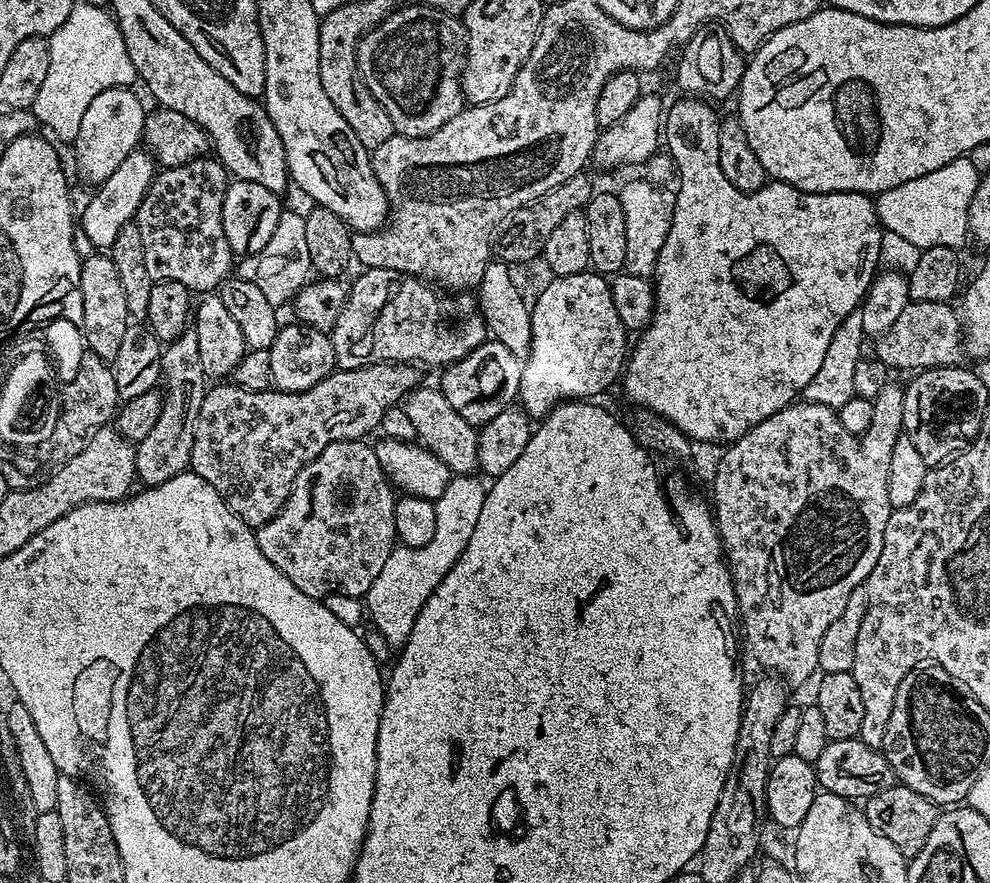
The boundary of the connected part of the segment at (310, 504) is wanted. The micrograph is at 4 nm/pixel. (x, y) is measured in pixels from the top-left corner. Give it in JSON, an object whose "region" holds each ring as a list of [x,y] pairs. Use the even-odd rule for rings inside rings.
{"region":[[[335,440],[330,446],[326,446],[326,450],[322,450],[322,454],[318,454],[318,458],[314,458],[297,474],[294,478],[294,486],[280,512],[270,522],[255,529],[256,541],[262,554],[266,554],[266,558],[270,562],[274,562],[274,566],[279,572],[286,574],[286,578],[290,578],[290,582],[294,582],[294,586],[298,586],[298,590],[302,590],[302,594],[313,596],[315,600],[319,601],[323,601],[324,597],[330,594],[346,594],[347,596],[364,598],[367,597],[370,586],[374,586],[374,578],[378,578],[382,566],[386,566],[392,560],[392,549],[398,544],[396,521],[394,520],[397,499],[397,493],[388,477],[385,476],[382,466],[378,466],[376,450],[371,443],[368,444],[364,440]]]}

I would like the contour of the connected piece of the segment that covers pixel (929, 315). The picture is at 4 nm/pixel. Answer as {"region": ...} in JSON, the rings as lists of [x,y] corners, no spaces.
{"region":[[[948,302],[909,303],[888,332],[875,341],[874,356],[890,370],[896,368],[951,368],[965,359],[962,320]]]}

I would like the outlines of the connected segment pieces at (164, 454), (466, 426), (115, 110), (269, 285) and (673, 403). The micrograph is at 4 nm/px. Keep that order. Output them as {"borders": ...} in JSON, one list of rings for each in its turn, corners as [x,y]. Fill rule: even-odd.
{"borders":[[[[195,327],[185,328],[177,340],[167,341],[160,354],[163,404],[150,434],[136,444],[136,480],[157,488],[179,472],[189,471],[194,450],[194,422],[200,397],[206,391],[206,377],[198,358],[198,334]],[[205,383],[205,384],[204,384]]],[[[421,386],[411,389],[403,397],[402,406],[410,417],[410,422],[416,431],[416,440],[423,447],[444,463],[453,474],[472,474],[478,468],[478,438],[477,429],[450,402],[446,402],[443,392],[439,387]]],[[[131,87],[106,90],[98,94],[98,98],[94,98],[90,106],[86,106],[86,114],[82,114],[82,127],[78,129],[78,138],[74,141],[74,148],[76,148],[76,164],[80,167],[81,174],[85,176],[81,177],[89,185],[103,185],[104,180],[110,178],[110,174],[114,174],[114,170],[118,170],[118,166],[122,166],[122,162],[126,162],[128,155],[137,151],[141,143],[146,107],[144,108],[143,102],[132,91]]],[[[281,211],[278,226],[274,226],[274,234],[270,234],[270,242],[262,246],[254,254],[243,257],[238,264],[239,279],[254,282],[270,306],[280,310],[291,301],[296,292],[309,283],[314,269],[310,262],[310,249],[306,246],[306,222],[301,213]],[[240,268],[240,272],[239,272]],[[309,275],[309,276],[308,276]]],[[[699,98],[680,99],[684,100],[678,101],[673,108],[671,105],[662,121],[662,140],[666,145],[666,152],[672,156],[678,169],[680,188],[675,189],[674,218],[670,222],[670,234],[666,234],[666,242],[662,242],[654,273],[656,312],[647,328],[635,337],[631,345],[622,373],[622,385],[624,384],[624,392],[632,399],[633,405],[654,410],[659,416],[664,416],[674,426],[678,426],[678,430],[685,432],[692,440],[717,440],[720,446],[727,446],[758,426],[758,422],[778,414],[778,410],[793,403],[809,385],[814,374],[821,369],[834,332],[847,315],[860,308],[873,277],[881,267],[883,231],[873,197],[862,192],[803,192],[780,180],[772,180],[753,192],[738,190],[738,186],[733,186],[726,179],[726,174],[722,174],[722,166],[718,162],[720,120],[712,109],[715,107],[709,101]]]]}

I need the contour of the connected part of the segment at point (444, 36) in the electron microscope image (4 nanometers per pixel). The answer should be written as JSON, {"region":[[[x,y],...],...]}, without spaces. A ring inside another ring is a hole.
{"region":[[[416,2],[409,8],[397,8],[361,36],[356,61],[366,90],[390,114],[396,132],[418,138],[434,134],[465,108],[460,73],[464,70],[467,46],[463,19]]]}

